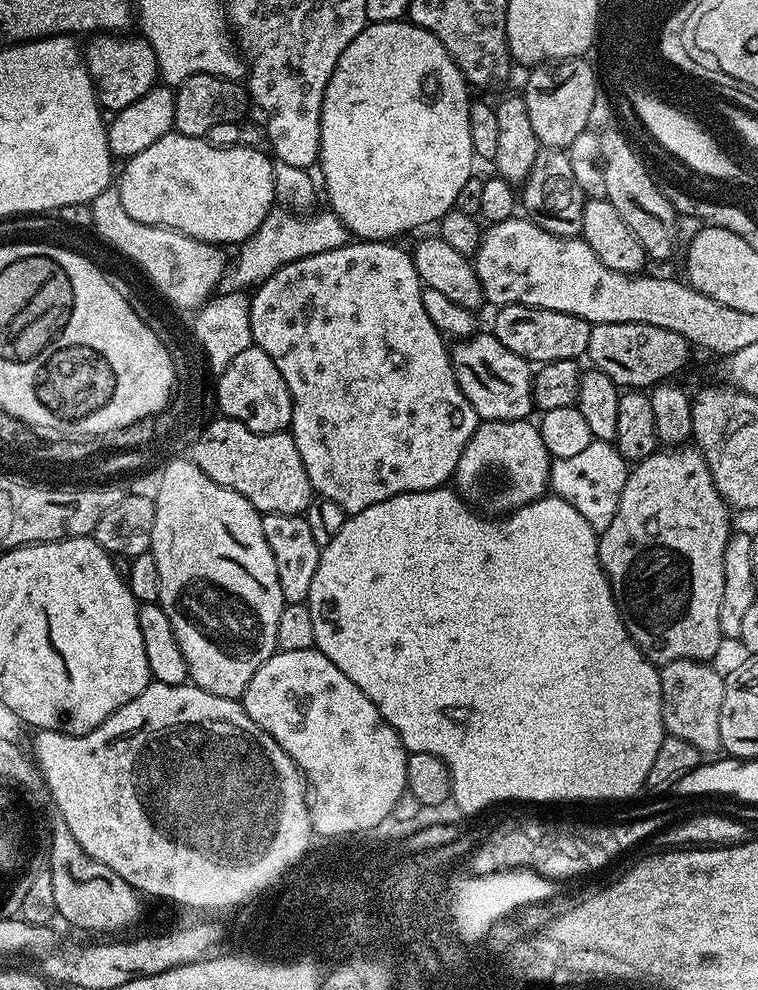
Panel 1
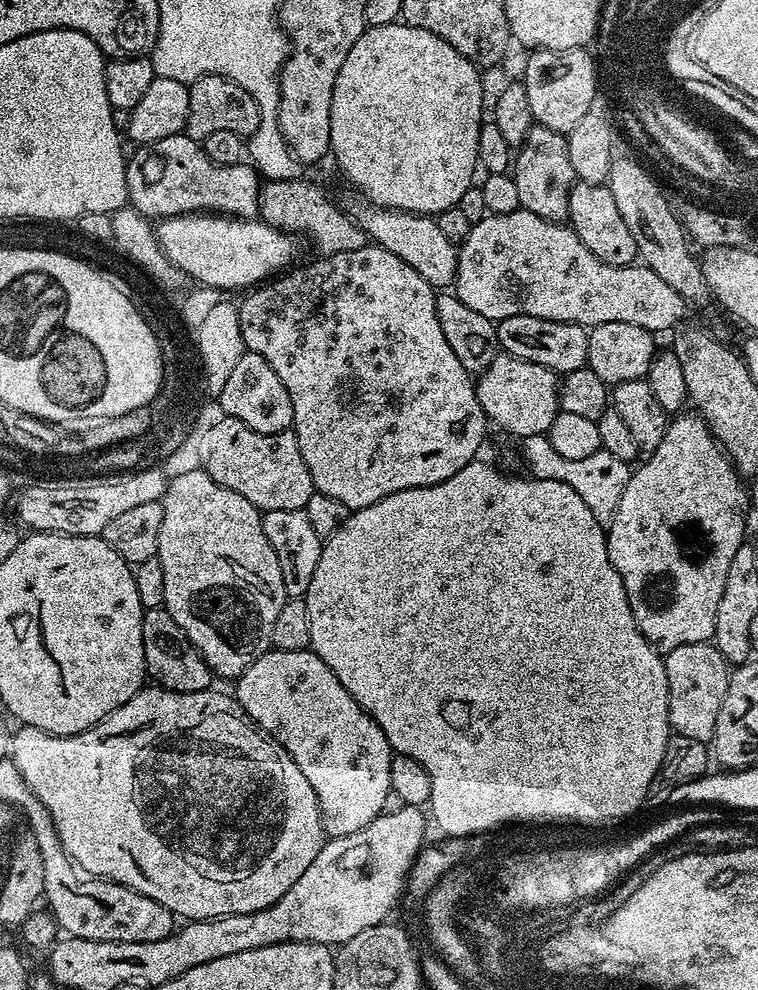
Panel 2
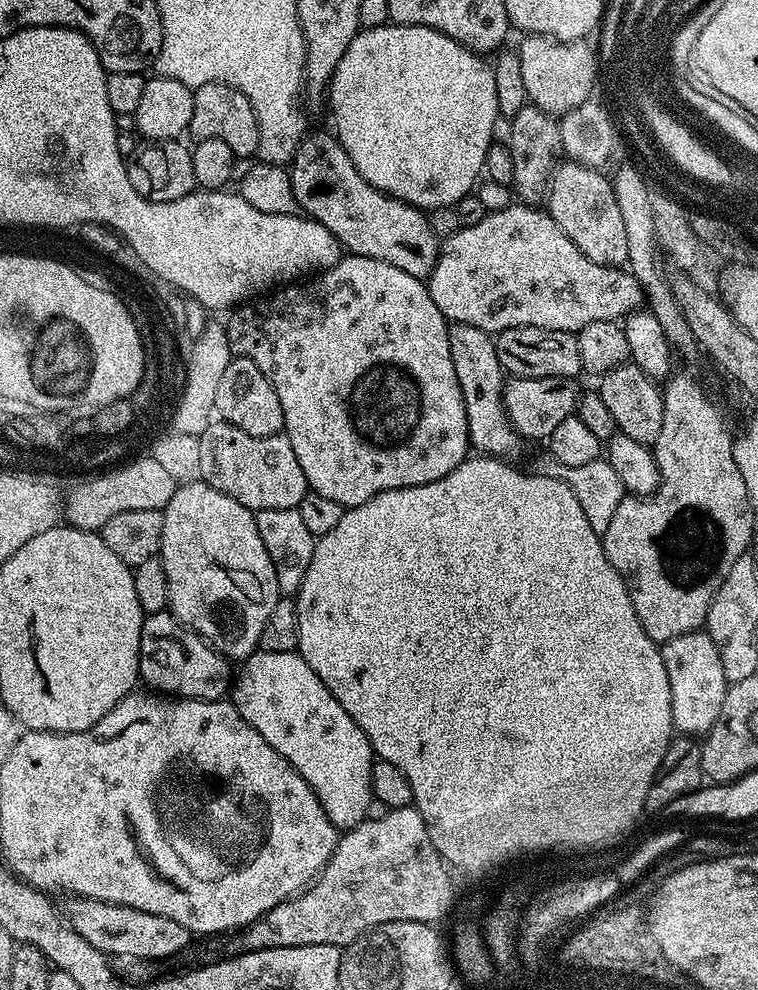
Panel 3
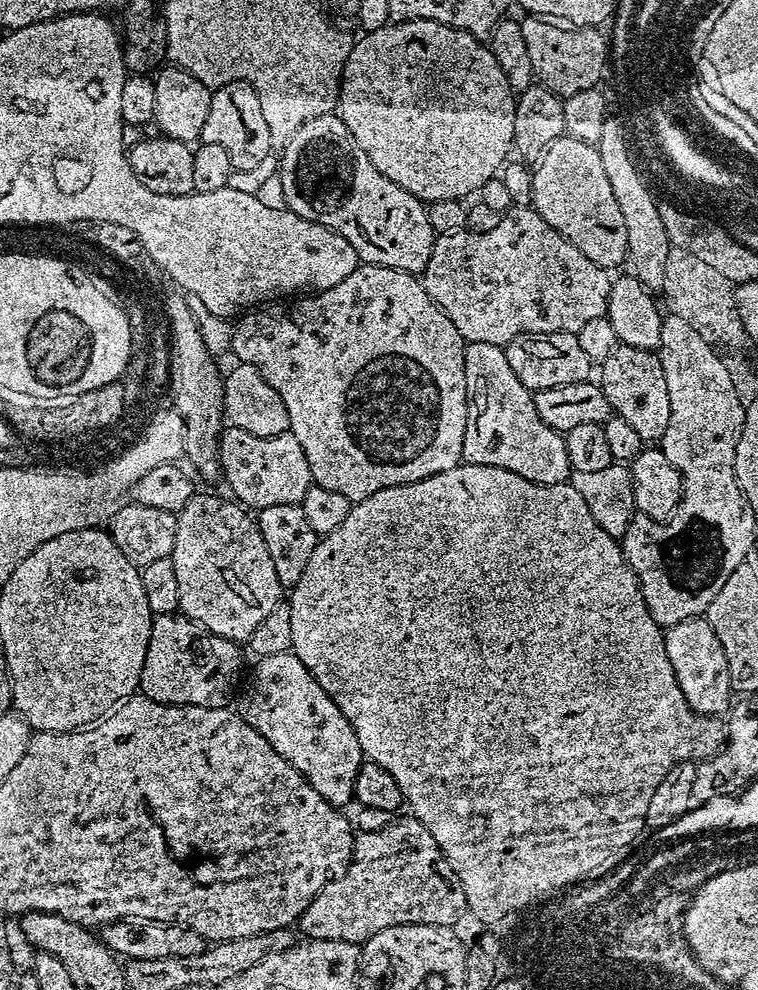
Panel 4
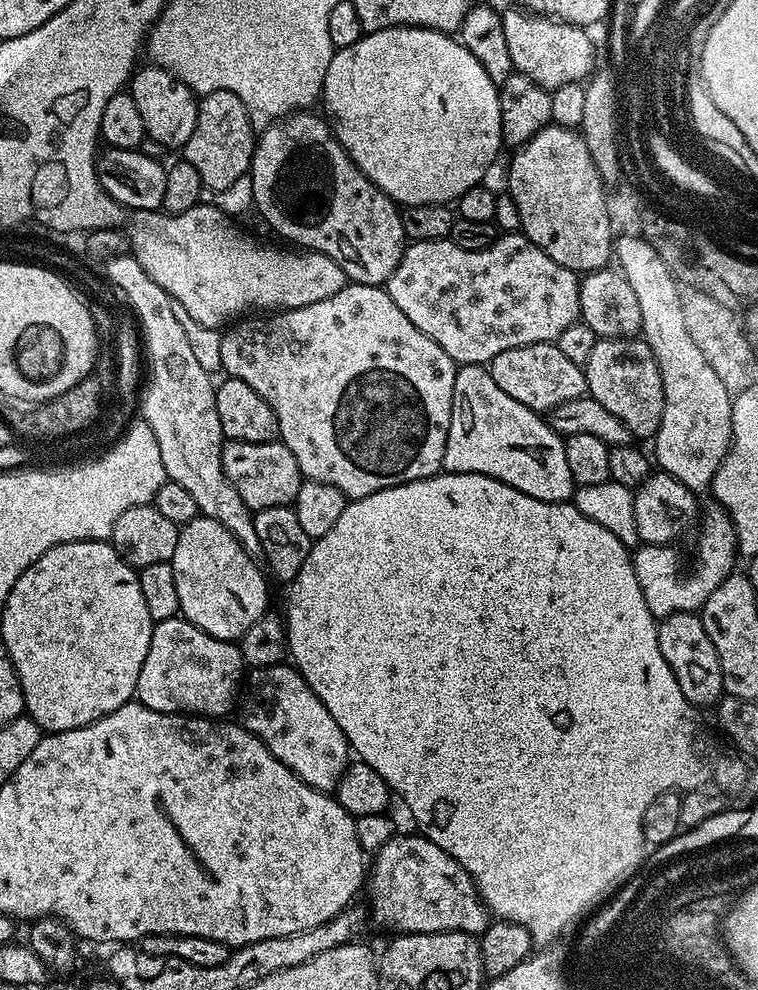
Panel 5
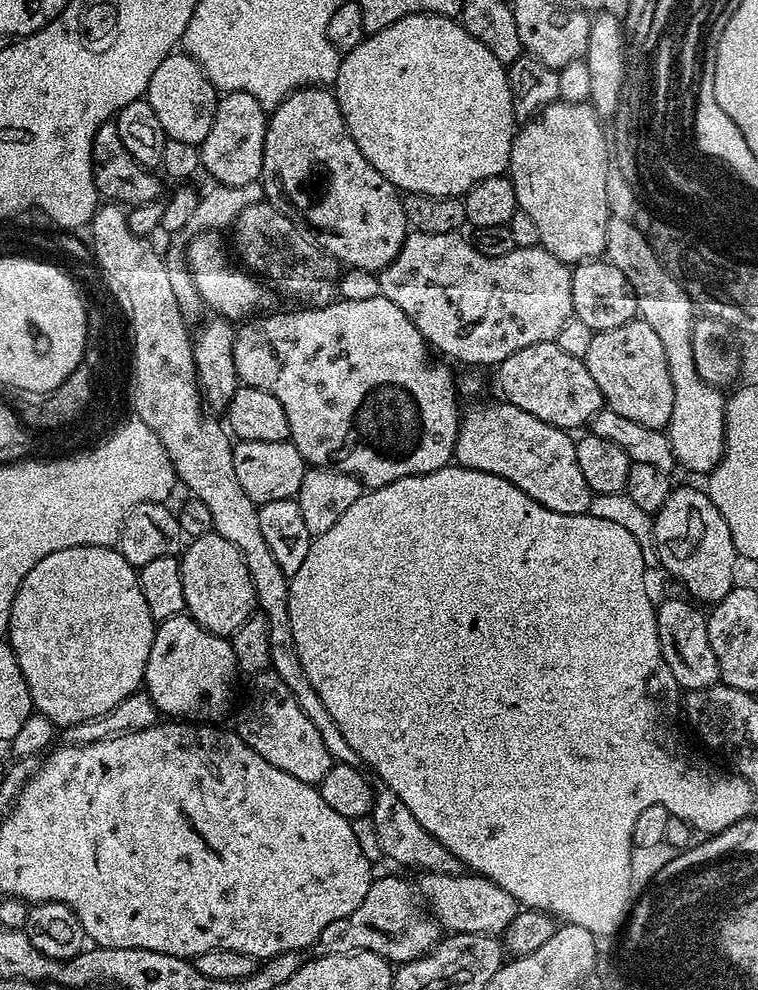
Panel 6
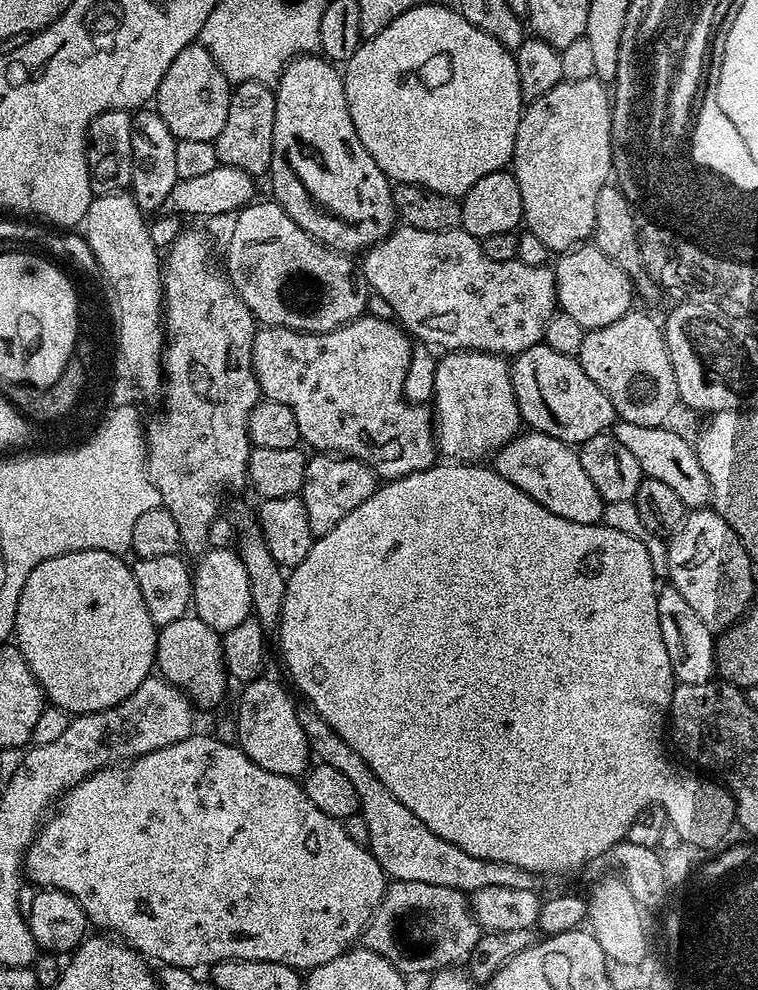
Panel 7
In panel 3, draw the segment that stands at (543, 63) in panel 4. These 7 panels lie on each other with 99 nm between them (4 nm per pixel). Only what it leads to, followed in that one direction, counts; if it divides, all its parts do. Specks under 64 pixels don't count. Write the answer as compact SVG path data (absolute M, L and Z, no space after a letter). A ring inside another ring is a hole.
M528 34L523 37L518 55L523 82L528 91L528 100L535 107L553 114L573 110L573 104L581 104L591 88L593 78L592 54L597 50L593 45L573 45L569 40L558 40L551 36Z

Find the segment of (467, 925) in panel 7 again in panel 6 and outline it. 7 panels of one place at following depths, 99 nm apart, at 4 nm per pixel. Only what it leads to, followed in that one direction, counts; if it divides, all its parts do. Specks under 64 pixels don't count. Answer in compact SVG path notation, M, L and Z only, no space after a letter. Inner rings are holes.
M384 876L381 880L380 877L373 879L366 898L362 898L362 906L358 906L354 914L338 918L322 930L314 948L317 953L330 956L339 952L373 952L399 966L429 952L441 939L442 929L436 917L418 899L417 889L413 885L411 888L400 876Z

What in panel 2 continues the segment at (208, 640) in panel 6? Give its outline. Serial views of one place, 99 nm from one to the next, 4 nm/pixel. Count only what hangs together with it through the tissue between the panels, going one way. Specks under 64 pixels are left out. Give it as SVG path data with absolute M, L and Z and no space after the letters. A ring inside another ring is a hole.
M145 608L142 618L142 650L144 666L149 677L152 676L157 685L169 688L172 692L206 692L213 687L214 673L202 654L186 638L186 634L174 622L167 608Z

